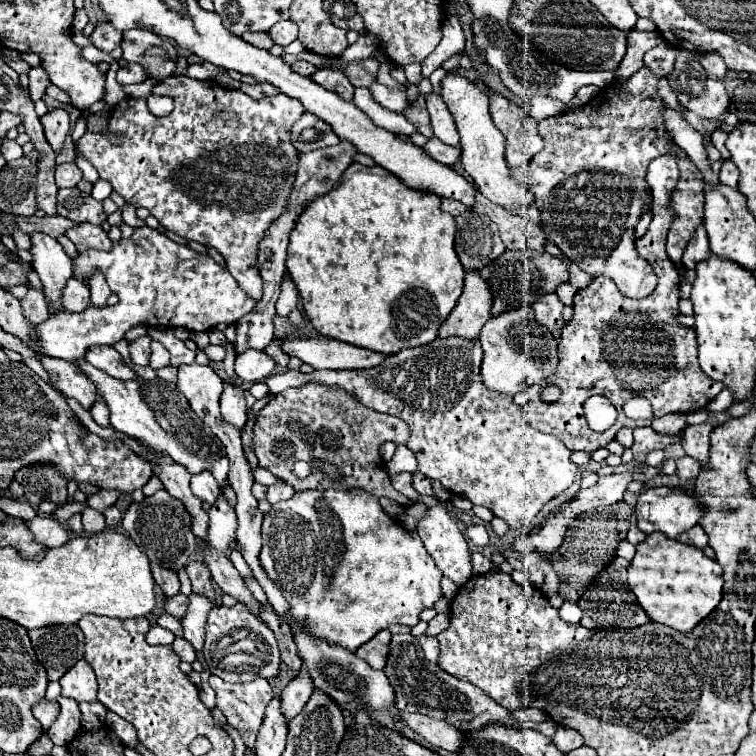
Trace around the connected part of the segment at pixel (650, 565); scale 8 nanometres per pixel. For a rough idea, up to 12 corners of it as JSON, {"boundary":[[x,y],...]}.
{"boundary":[[658,532],[628,586],[650,620],[690,632],[722,600],[722,566]]}

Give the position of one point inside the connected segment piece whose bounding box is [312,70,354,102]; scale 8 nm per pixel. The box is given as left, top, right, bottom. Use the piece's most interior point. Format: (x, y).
(334, 80)

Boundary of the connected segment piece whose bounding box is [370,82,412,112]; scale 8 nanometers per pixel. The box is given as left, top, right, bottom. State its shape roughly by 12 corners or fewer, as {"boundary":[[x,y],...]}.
{"boundary":[[382,84],[370,92],[382,106],[404,112],[412,106],[404,90]]}

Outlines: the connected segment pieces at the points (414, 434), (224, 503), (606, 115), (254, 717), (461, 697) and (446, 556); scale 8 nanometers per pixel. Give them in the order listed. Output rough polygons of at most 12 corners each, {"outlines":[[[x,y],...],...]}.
{"outlines":[[[436,338],[318,382],[408,422],[428,478],[510,528],[578,466],[480,380],[478,340]],[[220,484],[216,504],[208,510],[208,544],[230,554],[238,518]],[[640,68],[538,122],[514,180],[546,238],[628,298],[650,160],[678,152]],[[212,674],[216,708],[254,752],[268,680],[230,684]],[[396,634],[384,668],[398,710],[456,728],[558,724],[510,718],[470,682],[424,658],[412,634]],[[446,504],[434,506],[418,534],[456,586],[472,578],[468,540]]]}

